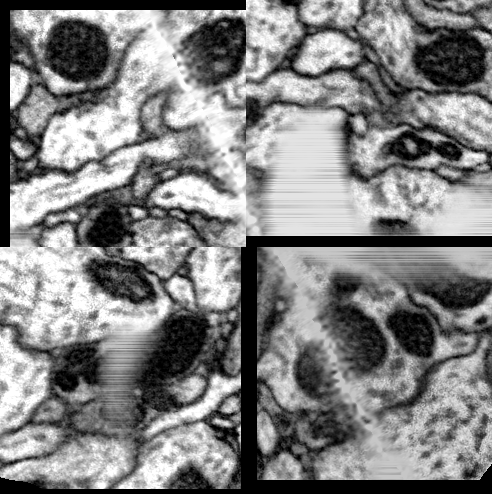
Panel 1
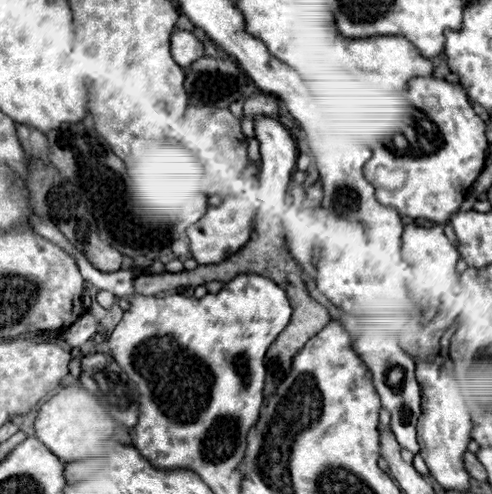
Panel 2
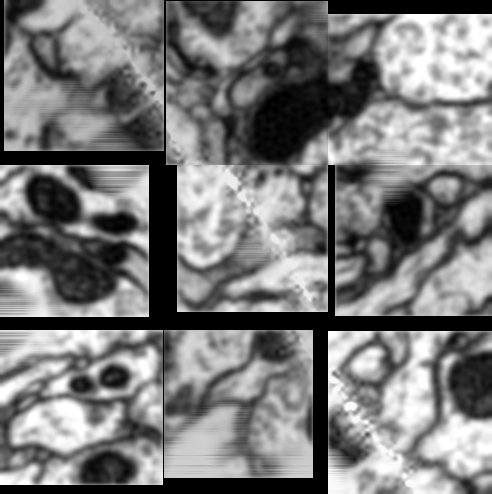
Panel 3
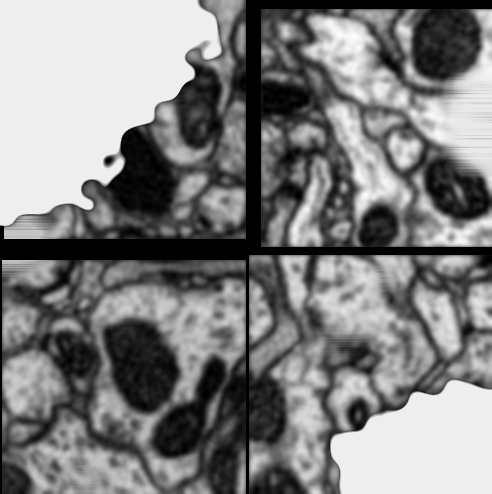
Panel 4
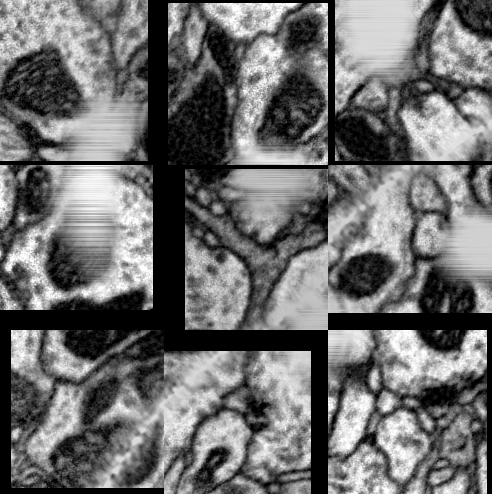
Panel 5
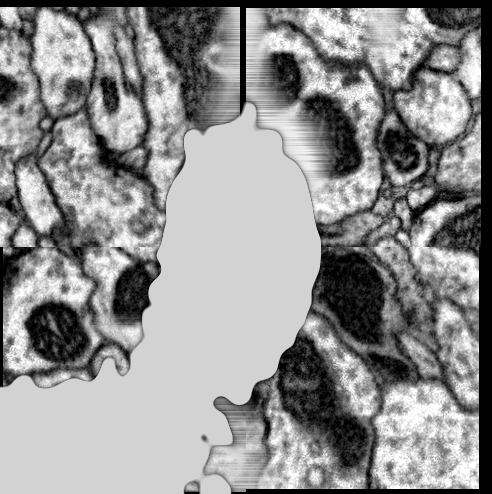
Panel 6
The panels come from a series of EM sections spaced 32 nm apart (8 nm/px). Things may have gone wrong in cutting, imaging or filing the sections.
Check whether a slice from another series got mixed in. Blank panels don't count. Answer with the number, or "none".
none

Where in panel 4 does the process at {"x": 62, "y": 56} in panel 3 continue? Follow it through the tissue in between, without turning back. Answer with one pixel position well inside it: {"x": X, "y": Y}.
{"x": 31, "y": 383}

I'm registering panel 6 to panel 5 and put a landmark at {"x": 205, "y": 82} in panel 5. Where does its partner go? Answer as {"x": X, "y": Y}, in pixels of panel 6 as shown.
{"x": 383, "y": 336}

